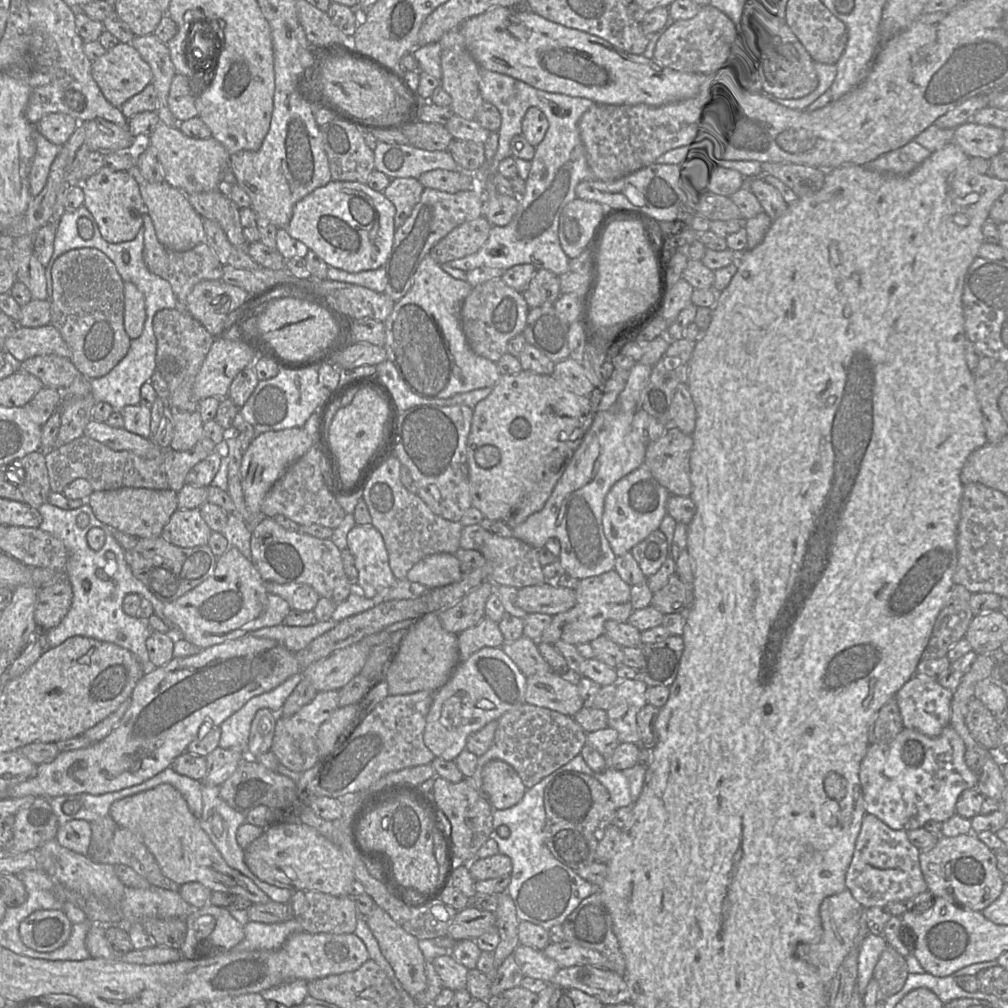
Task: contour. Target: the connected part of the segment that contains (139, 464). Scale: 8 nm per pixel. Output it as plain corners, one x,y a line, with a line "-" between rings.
82,435
67,444
45,451
45,462
51,491
56,493
62,493
64,488
77,478
86,479
94,491
128,487
179,492
190,469
217,448
218,445
210,438
202,437
189,450
163,448
159,457
147,459
130,451
112,450
103,443

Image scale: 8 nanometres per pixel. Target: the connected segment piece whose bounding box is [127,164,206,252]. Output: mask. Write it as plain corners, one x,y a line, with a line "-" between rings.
136,164
127,172
138,183
142,199
147,207
147,214
152,219
158,241
164,247
176,252
185,252
206,242
203,218
192,207
186,194
170,186
166,181
154,183
146,180

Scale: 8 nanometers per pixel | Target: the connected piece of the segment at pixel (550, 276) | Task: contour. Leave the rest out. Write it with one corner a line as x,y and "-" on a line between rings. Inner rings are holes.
537,269
523,292
529,308
553,305
560,295
559,276
546,269

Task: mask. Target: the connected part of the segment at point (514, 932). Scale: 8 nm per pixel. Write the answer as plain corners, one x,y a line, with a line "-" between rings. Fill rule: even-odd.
507,892
498,894
498,896
495,915
500,942
494,951
494,966
489,973
485,974
491,982
495,979
497,970
504,960
520,945
518,936
520,920
517,917
514,901

